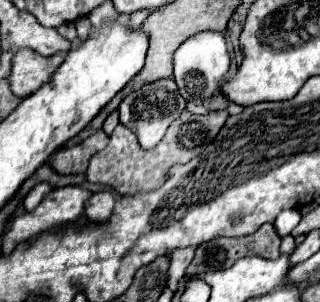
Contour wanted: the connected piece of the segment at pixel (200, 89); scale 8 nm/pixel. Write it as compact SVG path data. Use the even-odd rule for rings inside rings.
M206 30L188 38L174 54L174 78L176 78L180 94L184 94L184 100L194 100L202 104L206 98L218 92L224 84L228 66L230 66L230 56L226 52L224 34Z

